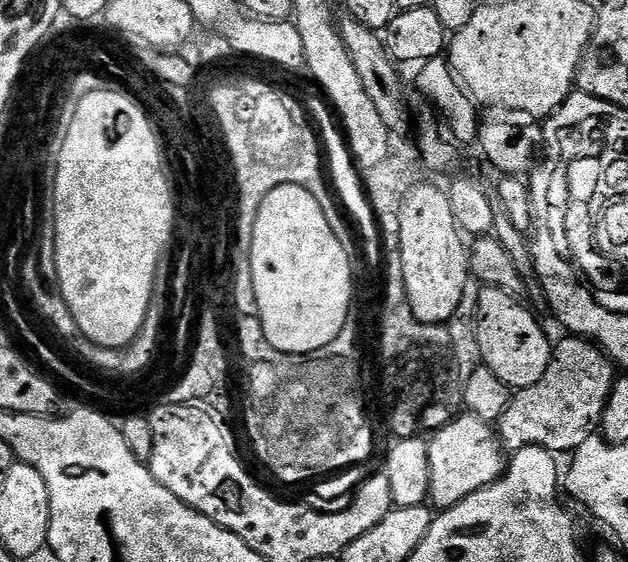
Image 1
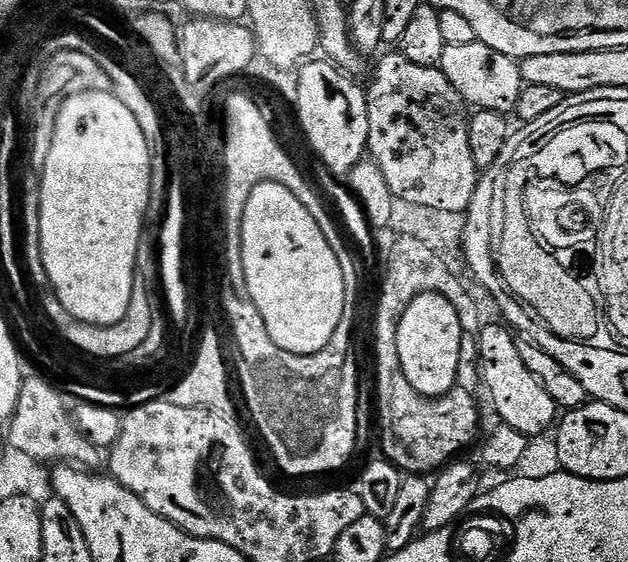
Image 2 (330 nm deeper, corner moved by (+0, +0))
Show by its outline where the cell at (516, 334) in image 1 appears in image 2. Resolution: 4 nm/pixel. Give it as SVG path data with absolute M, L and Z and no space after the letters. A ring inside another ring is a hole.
M489 322L480 328L477 350L482 388L484 392L488 391L503 423L514 426L514 430L522 430L522 434L530 438L536 438L557 423L558 409L554 398L546 394L542 382L538 382L538 378L534 378L534 374L526 370L526 362L522 362L522 354L518 354L516 341L517 337L503 323Z

